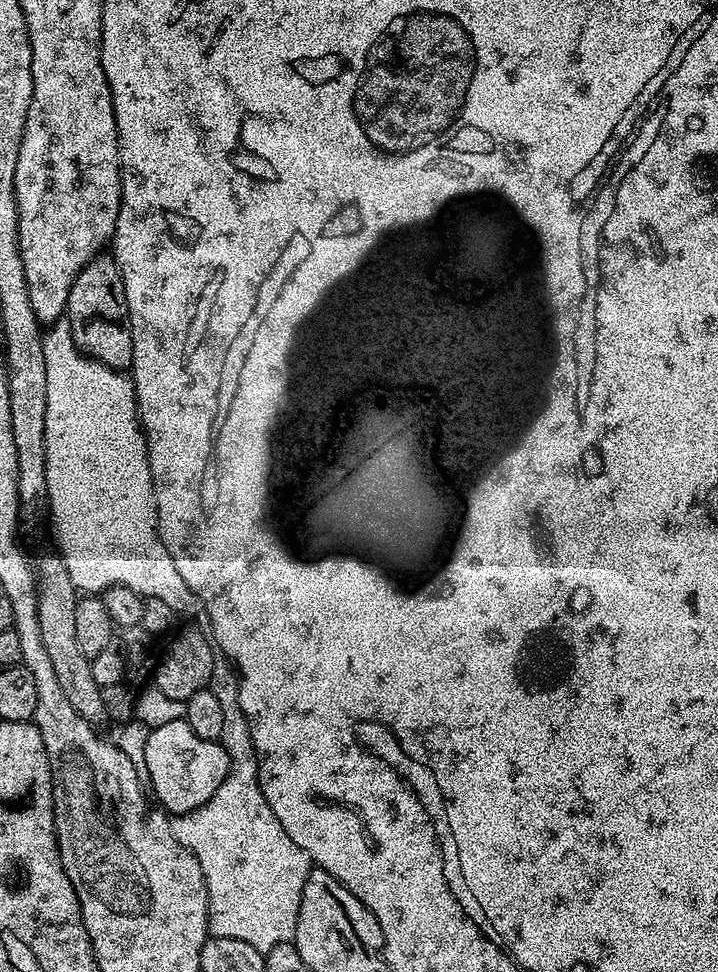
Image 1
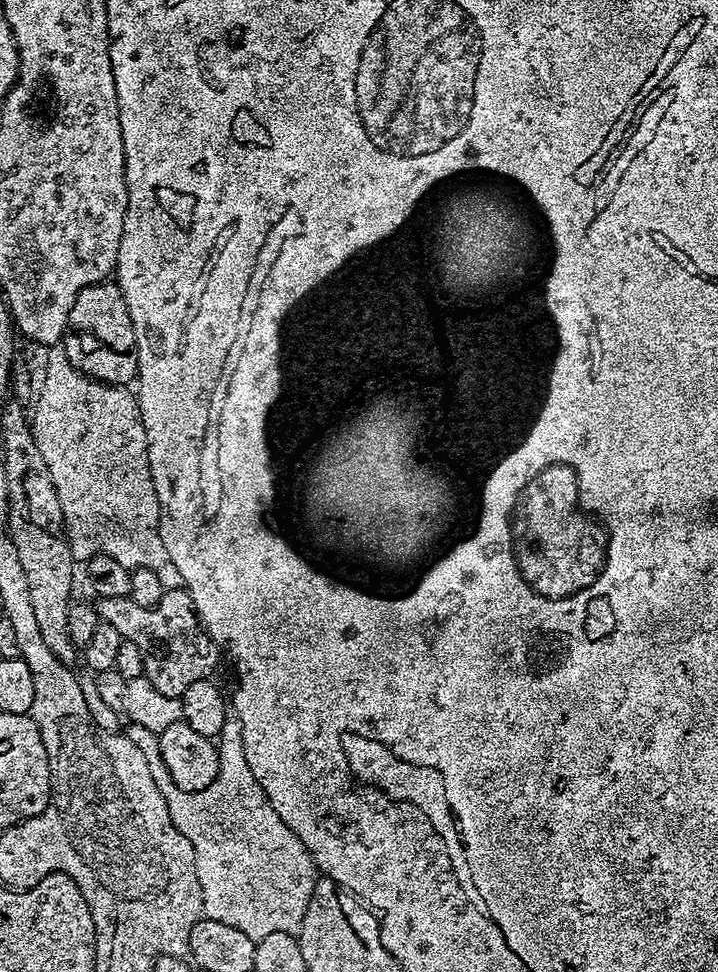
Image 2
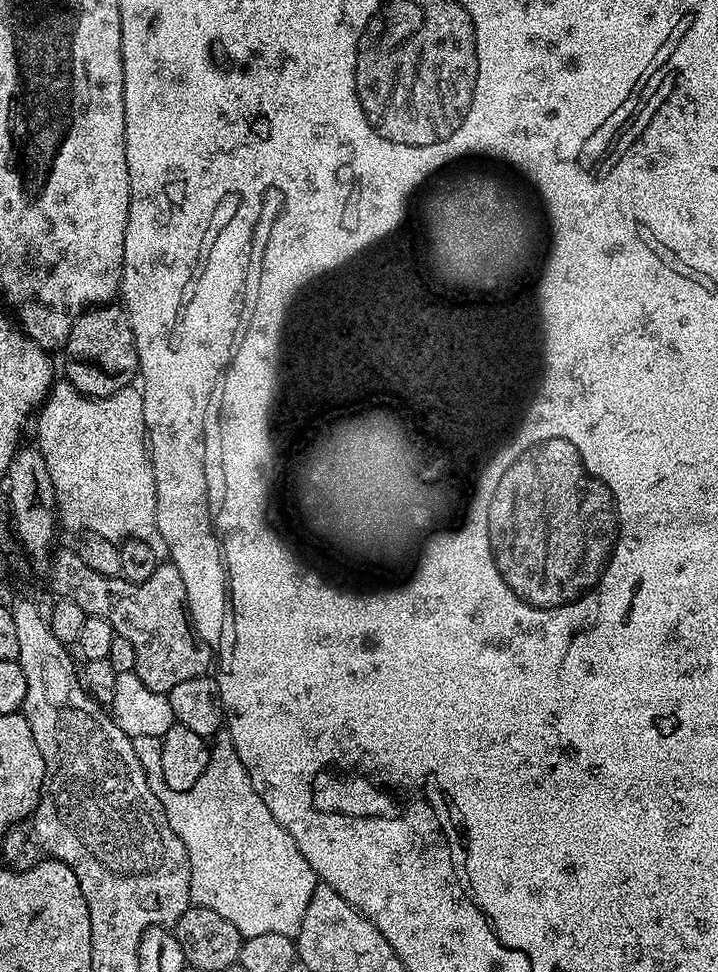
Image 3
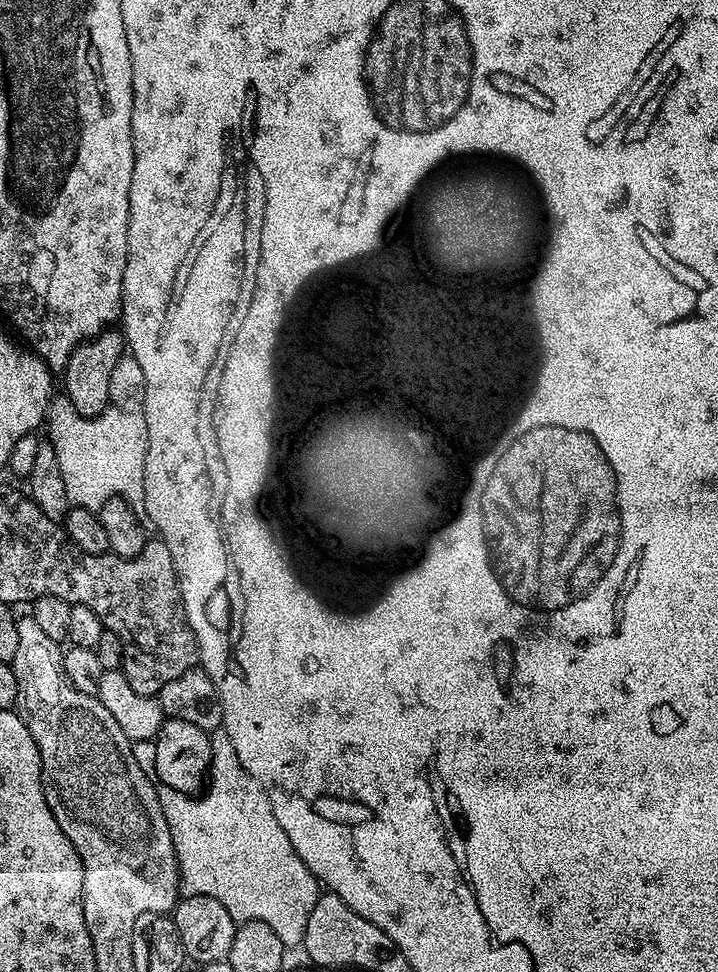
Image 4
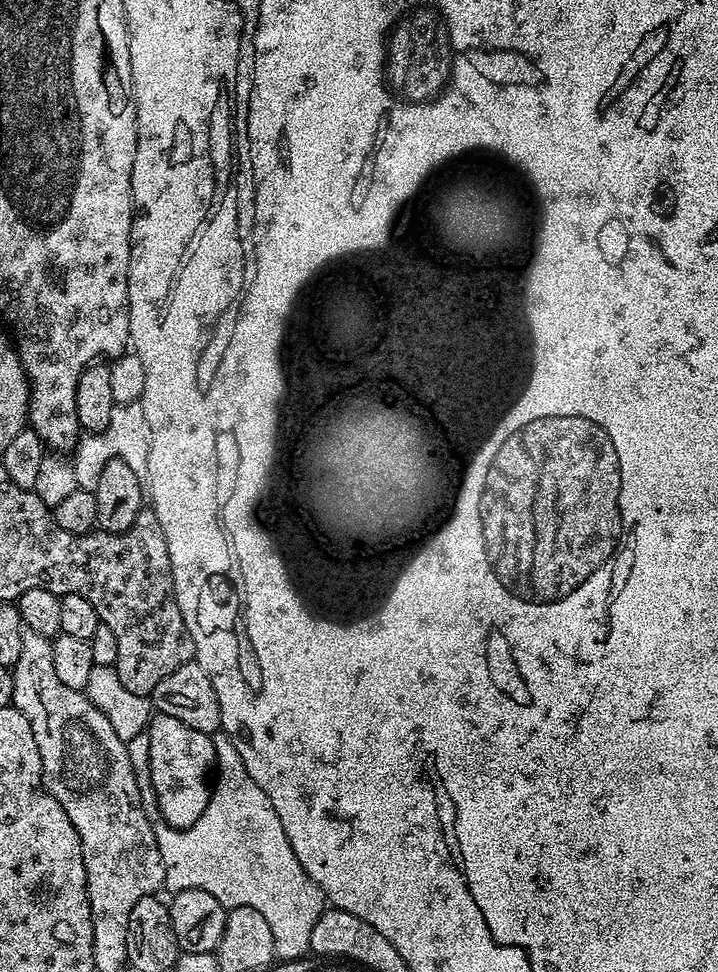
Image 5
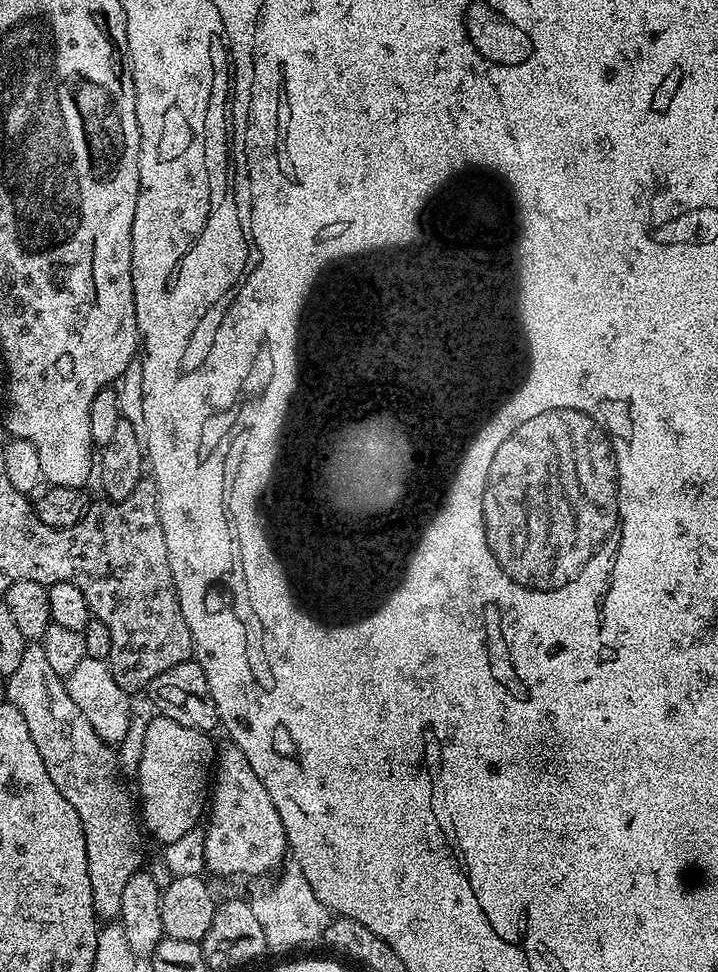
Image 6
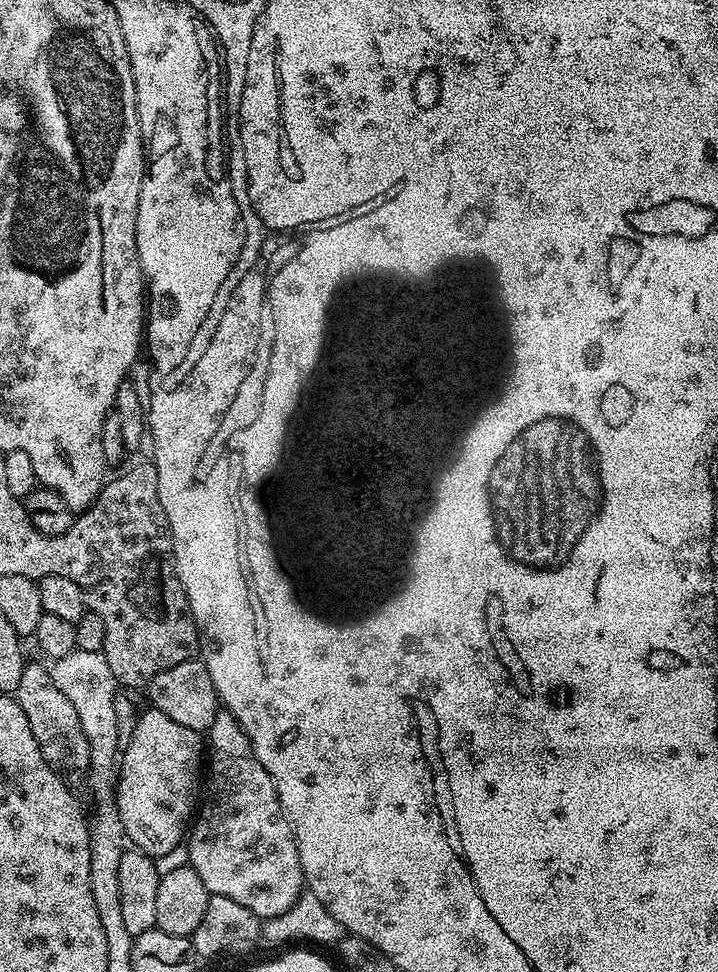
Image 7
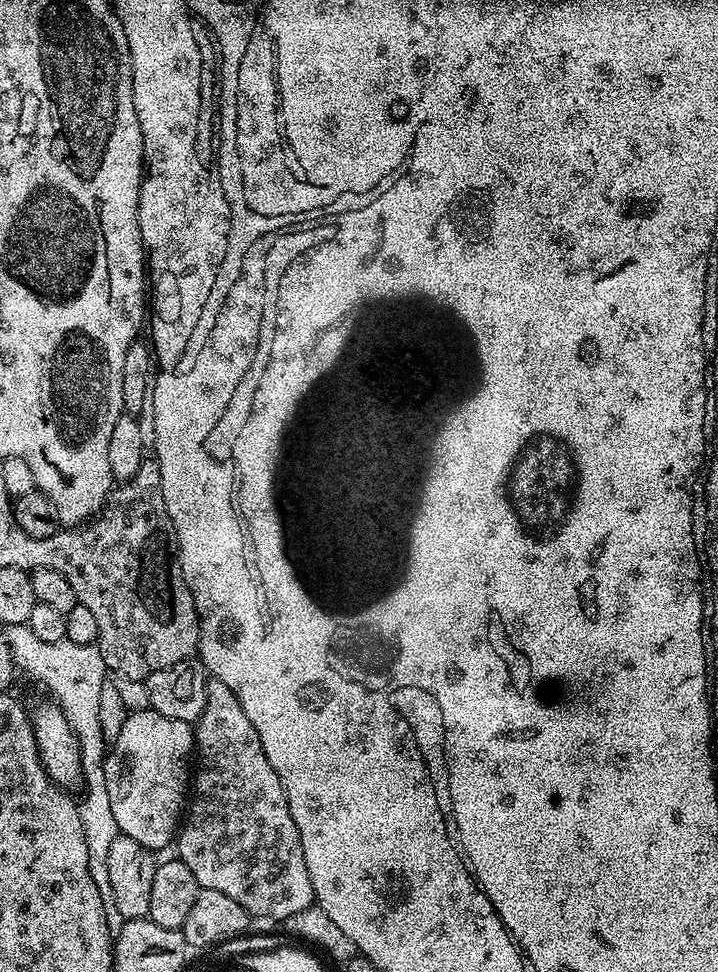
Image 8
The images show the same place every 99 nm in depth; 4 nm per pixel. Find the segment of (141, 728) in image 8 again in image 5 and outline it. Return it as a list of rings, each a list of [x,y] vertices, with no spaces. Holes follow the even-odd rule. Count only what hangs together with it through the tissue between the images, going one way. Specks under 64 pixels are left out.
[[[153,715],[146,729],[150,736],[150,792],[156,795],[159,815],[172,828],[189,828],[202,818],[210,795],[210,777],[216,755],[212,736],[202,730],[190,730],[178,718]]]

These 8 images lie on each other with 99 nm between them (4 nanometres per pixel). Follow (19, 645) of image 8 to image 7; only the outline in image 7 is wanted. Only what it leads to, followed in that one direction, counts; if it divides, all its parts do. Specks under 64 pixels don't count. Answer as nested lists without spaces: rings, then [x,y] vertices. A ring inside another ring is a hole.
[[[74,651],[66,658],[53,660],[50,671],[54,686],[70,698],[78,722],[82,724],[82,734],[90,746],[90,758],[86,769],[88,788],[92,791],[92,800],[96,803],[96,813],[91,813],[90,846],[90,890],[94,890],[94,907],[98,909],[98,918],[102,924],[122,922],[122,898],[118,895],[118,862],[126,850],[124,827],[116,805],[116,777],[118,775],[118,757],[122,747],[118,740],[117,715],[114,714],[114,700],[118,685],[106,662],[103,652]]]

